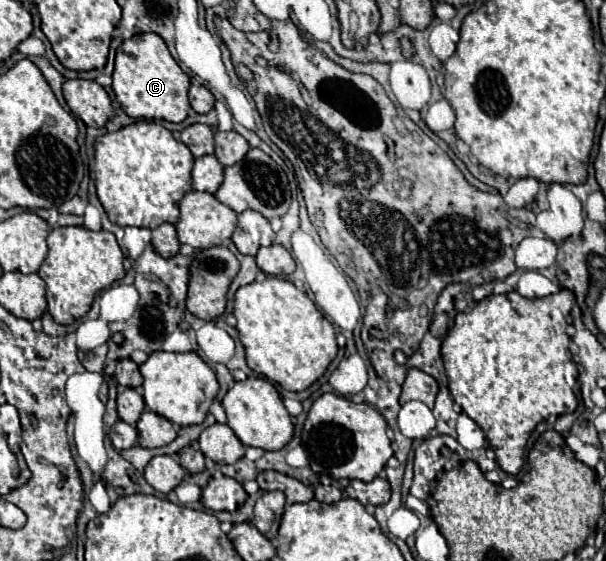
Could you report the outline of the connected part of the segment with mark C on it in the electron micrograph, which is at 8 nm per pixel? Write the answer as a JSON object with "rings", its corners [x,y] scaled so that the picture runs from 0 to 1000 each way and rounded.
{"rings":[[[231,59],[208,70],[191,91],[191,116],[185,130],[185,159],[208,205],[221,212],[271,212],[297,219],[314,198],[310,184],[314,137],[284,105],[271,70],[257,59]]]}

